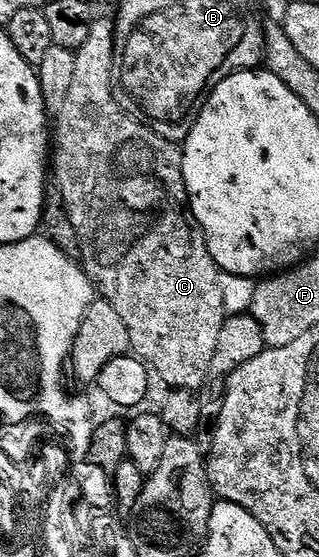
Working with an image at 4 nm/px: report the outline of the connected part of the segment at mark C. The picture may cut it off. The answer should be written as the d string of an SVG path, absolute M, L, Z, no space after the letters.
M95 20L88 40L75 52L76 67L72 74L72 83L68 96L64 99L64 107L56 110L58 122L54 125L54 145L52 141L52 177L58 180L58 189L62 192L62 205L66 208L66 217L78 236L78 249L82 252L80 264L86 270L87 277L94 282L95 290L101 300L109 301L116 307L116 315L124 319L124 327L128 327L130 336L129 348L156 374L170 389L201 390L206 376L214 369L216 343L220 343L220 331L228 324L228 316L224 307L224 297L220 289L221 272L212 259L206 246L206 236L198 228L189 208L186 195L186 184L182 178L182 149L175 142L166 141L156 131L149 129L142 121L137 121L133 115L126 113L124 107L114 96L116 70L114 67L114 21Z

